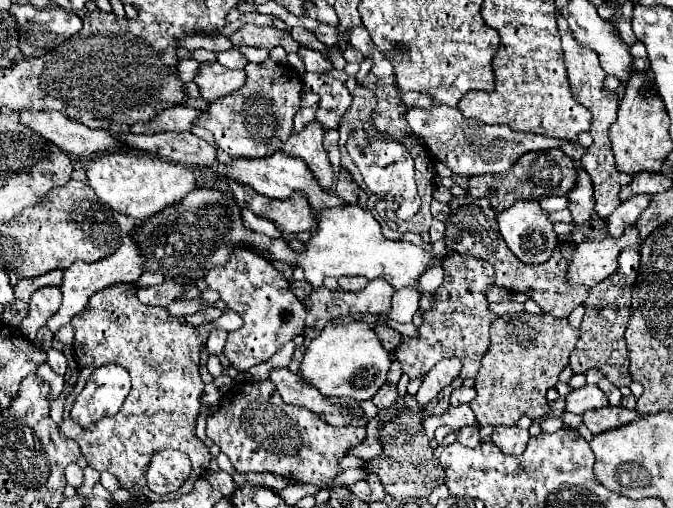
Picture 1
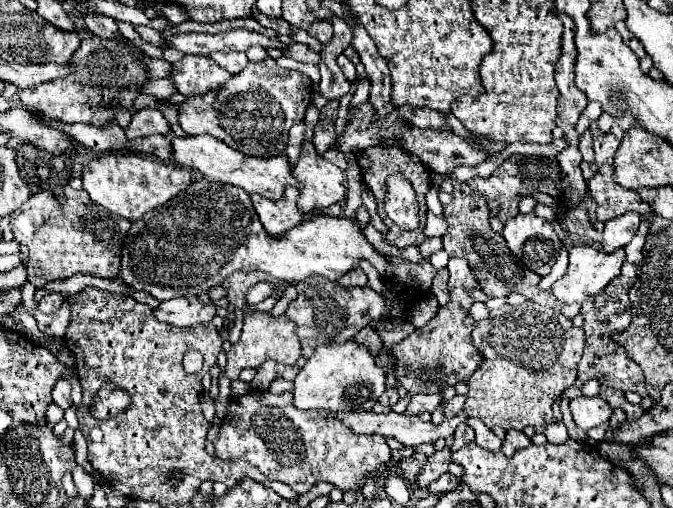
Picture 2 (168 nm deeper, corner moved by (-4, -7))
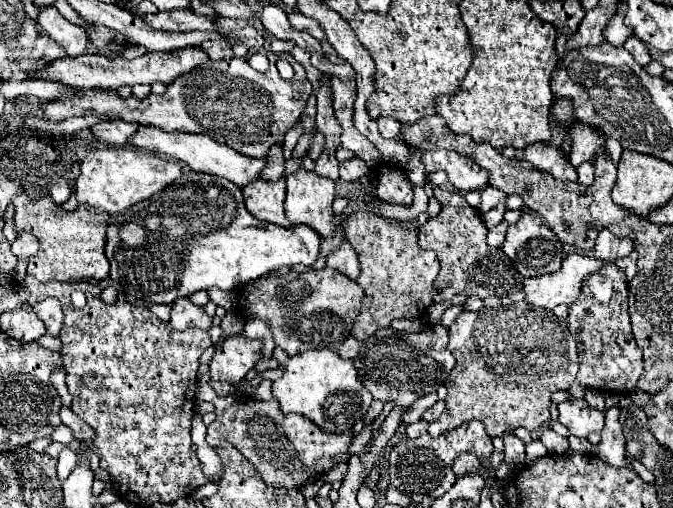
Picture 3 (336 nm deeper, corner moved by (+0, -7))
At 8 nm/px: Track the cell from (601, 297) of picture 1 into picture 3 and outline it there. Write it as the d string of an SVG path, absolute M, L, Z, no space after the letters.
M615 263L603 265L597 273L589 275L581 287L581 297L569 305L567 325L571 335L577 341L579 349L579 373L577 381L587 389L597 389L605 393L631 393L637 387L637 379L643 373L643 359L641 349L637 347L631 335L631 321L627 313L627 281L623 271Z

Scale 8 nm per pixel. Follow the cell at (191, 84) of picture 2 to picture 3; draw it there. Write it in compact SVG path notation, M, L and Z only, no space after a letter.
M183 47L183 49L175 49L175 51L165 51L165 53L155 53L155 51L147 51L145 55L127 61L123 57L105 57L105 55L87 55L83 53L81 57L63 57L57 59L53 63L49 63L43 71L37 71L33 77L37 79L49 79L49 81L61 81L69 87L103 87L103 89L117 89L121 85L135 85L135 83L171 83L175 77L183 75L185 71L195 69L201 63L207 63L209 57L207 53L201 51L201 47Z

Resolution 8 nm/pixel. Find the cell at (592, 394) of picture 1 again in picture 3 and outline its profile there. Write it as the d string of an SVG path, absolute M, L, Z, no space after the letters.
M569 399L565 403L559 403L557 409L559 423L565 425L575 437L587 437L589 433L599 433L603 429L605 413L589 407L583 399Z

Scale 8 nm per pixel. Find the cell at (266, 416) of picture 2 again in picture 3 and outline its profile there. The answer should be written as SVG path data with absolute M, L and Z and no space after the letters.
M208 382L197 385L197 402L213 403L217 419L207 427L207 443L217 447L221 441L229 441L245 459L253 463L257 473L269 485L281 485L285 489L299 489L309 479L323 475L331 469L331 455L347 461L347 449L353 435L321 433L311 421L301 415L285 415L277 409L277 401L257 401L247 393L233 393L219 397Z

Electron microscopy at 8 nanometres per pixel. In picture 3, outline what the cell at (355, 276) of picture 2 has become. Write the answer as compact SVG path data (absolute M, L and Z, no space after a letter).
M343 237L343 243L337 251L331 251L327 255L327 267L333 267L333 269L345 273L349 279L357 279L359 261L357 261L357 253L351 247L351 243L347 241L347 237Z

